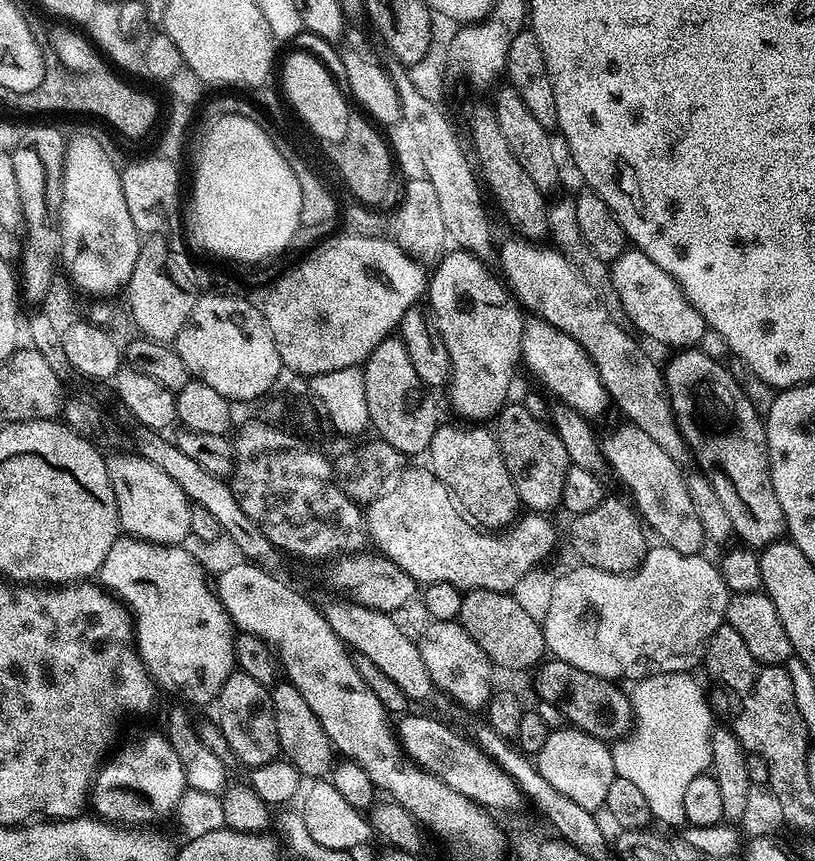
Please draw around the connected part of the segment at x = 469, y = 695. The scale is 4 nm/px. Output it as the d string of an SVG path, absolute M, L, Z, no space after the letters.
M433 620L427 626L429 628L425 630L424 637L419 637L418 643L422 662L426 662L433 685L468 708L483 709L494 691L494 665L488 661L486 654L482 654L482 650L478 650L478 642L474 642L474 638L470 638L456 620Z

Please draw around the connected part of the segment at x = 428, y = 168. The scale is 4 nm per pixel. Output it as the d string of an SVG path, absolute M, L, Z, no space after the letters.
M396 62L388 68L388 77L398 90L403 123L405 125L408 123L408 132L412 135L417 150L420 151L420 164L424 167L423 179L428 180L430 186L434 186L436 191L449 241L457 249L473 252L481 258L488 258L488 255L491 252L493 255L494 252L492 226L488 222L488 216L481 201L481 183L478 181L477 169L466 148L464 153L464 148L456 137L456 128L448 121L447 114L440 109L441 105L418 94L418 90L411 84L408 71L407 67Z

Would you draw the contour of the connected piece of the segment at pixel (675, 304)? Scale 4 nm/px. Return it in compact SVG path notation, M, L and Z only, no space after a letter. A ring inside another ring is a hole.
M626 250L617 260L612 261L610 267L614 290L618 290L618 298L622 298L627 323L641 337L649 336L660 344L669 344L672 350L688 350L699 345L696 343L706 333L702 314L698 314L695 306L684 296L679 282L666 274L662 266L650 262L650 258L638 250Z

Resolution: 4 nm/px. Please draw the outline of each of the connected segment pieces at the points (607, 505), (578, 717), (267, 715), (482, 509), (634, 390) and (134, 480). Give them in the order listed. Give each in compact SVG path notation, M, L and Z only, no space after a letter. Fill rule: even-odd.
M612 494L605 495L604 501L586 514L571 517L572 548L581 565L597 568L603 572L622 574L635 572L650 547L650 536L636 509L627 499L619 500Z
M555 658L545 659L534 675L532 684L536 687L536 696L556 706L571 727L605 742L620 742L633 731L632 702L619 683L586 674L586 670L578 670L578 666Z
M234 670L217 694L214 701L215 708L214 720L229 742L230 749L240 759L241 765L253 769L277 759L280 746L278 734L275 733L272 693L269 685L250 678L250 674Z
M456 422L460 424L441 423L436 429L434 438L430 442L426 453L427 459L432 459L430 463L431 472L448 488L452 493L453 500L462 509L465 516L473 524L485 530L503 530L517 519L522 505L518 494L514 490L514 482L510 478L510 470L506 470L506 462L502 462L502 454L498 450L498 442L487 427L473 426L468 422Z
M528 238L518 239L508 240L498 248L499 271L512 295L529 313L532 311L532 314L586 350L604 383L609 401L624 411L623 419L627 423L646 430L646 434L650 434L650 438L654 438L654 442L658 442L666 454L676 456L680 451L683 453L686 445L677 429L668 394L664 390L661 365L656 365L640 349L641 341L621 321L612 320L610 314L606 314L606 306L602 306L597 298L596 289L586 286L562 253L552 246L543 248L540 242Z
M120 454L109 455L107 462L121 529L127 535L135 536L138 540L148 540L151 544L183 545L184 539L190 536L193 505L183 493L182 486L178 486L178 482L174 482L166 471L144 456L116 455Z

